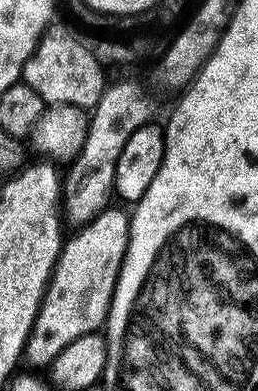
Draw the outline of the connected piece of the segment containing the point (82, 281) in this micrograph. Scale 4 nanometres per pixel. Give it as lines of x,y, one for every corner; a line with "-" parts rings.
106,208
80,227
81,230
74,238
66,237
61,247
61,255
57,258
57,264
53,267
53,274
49,278
49,285
45,287
45,296
41,299
41,306
37,309
37,318
33,321
33,327
29,333
29,338
25,341
24,361
30,362
33,366
48,367
55,360
55,356
59,356
59,352
63,352
63,348
67,348
67,344
71,344
73,340
79,340
79,336
84,334
92,334
100,331
106,325
109,317
109,303
113,300
113,289
117,287
117,277
121,271
121,265
125,259
125,249
129,246
129,219
130,215
125,214
121,210
113,210
114,208

